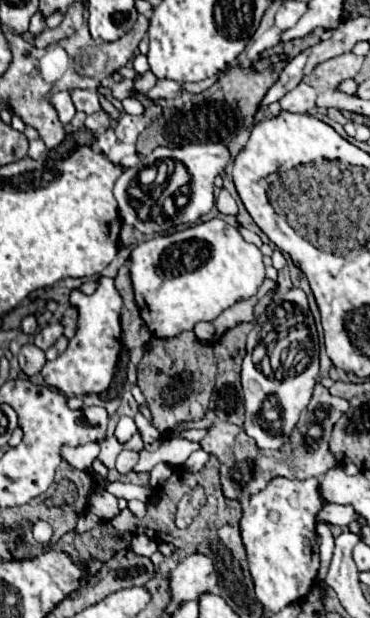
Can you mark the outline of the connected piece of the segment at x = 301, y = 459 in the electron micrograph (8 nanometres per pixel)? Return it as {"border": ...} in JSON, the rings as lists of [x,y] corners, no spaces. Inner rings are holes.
{"border":[[[321,384],[315,386],[313,398],[309,406],[303,410],[295,430],[289,436],[289,442],[285,442],[279,450],[259,450],[255,440],[249,438],[239,426],[231,422],[215,420],[209,426],[209,434],[201,440],[201,446],[205,452],[217,456],[219,460],[219,478],[221,478],[221,490],[225,498],[241,502],[245,506],[253,494],[263,490],[273,478],[289,478],[289,480],[307,480],[307,478],[319,478],[327,470],[331,470],[337,460],[333,454],[329,454],[329,438],[331,428],[337,422],[337,418],[343,414],[343,410],[349,408],[349,402],[343,398],[331,396],[329,390]]]}

